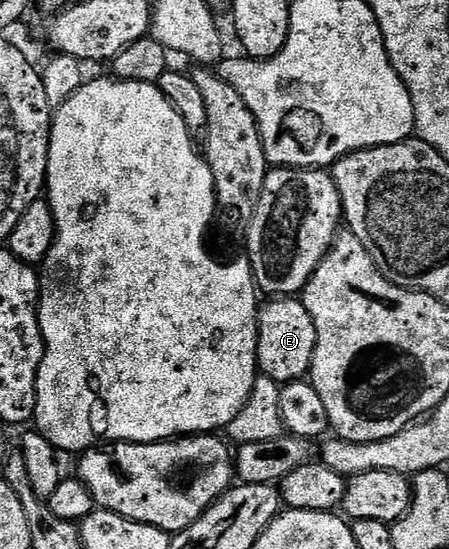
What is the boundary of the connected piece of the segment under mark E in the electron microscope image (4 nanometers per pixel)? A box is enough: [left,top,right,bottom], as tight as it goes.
[258,296,316,381]

